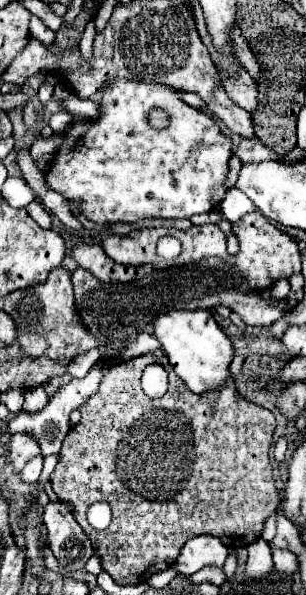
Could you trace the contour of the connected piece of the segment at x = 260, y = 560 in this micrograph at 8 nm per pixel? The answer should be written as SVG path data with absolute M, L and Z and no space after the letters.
M261 537L257 541L253 541L249 547L249 559L247 559L247 577L261 577L267 575L273 569L273 559L271 559L271 549L269 543L263 541Z

